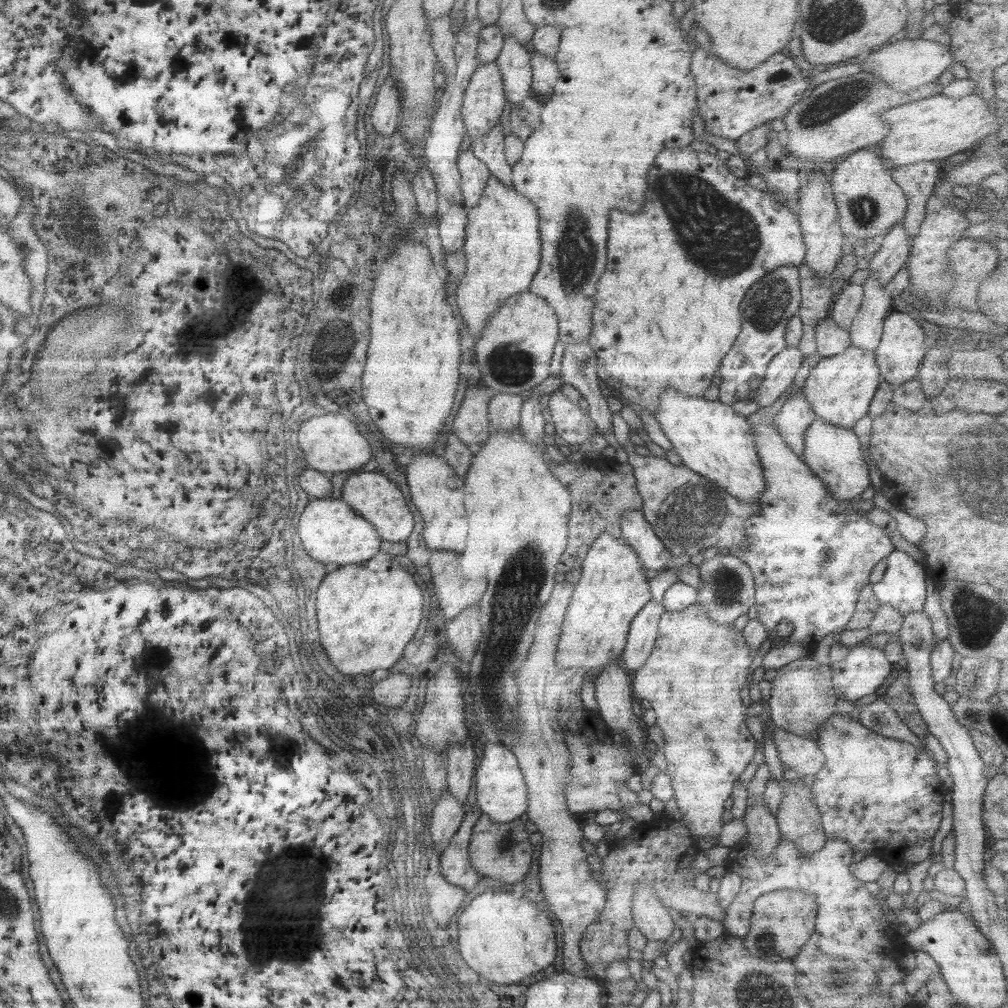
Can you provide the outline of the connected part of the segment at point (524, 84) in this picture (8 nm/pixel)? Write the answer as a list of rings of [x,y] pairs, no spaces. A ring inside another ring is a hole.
[[[504,36],[494,63],[501,73],[503,94],[509,104],[519,105],[525,97],[531,96],[530,54],[525,46],[513,37]]]

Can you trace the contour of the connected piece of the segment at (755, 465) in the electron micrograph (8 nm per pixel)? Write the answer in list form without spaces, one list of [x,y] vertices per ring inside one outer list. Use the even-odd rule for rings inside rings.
[[[664,388],[658,395],[654,420],[684,467],[715,483],[736,500],[758,503],[765,480],[746,417],[734,413],[727,404],[684,396],[673,388]]]

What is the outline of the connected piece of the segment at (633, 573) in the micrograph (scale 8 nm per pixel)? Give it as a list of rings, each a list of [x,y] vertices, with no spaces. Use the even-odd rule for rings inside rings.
[[[599,533],[581,563],[581,573],[569,597],[568,605],[560,626],[559,638],[556,643],[555,665],[557,667],[581,667],[587,676],[593,677],[605,665],[618,662],[626,642],[627,631],[631,619],[639,609],[649,601],[649,585],[647,575],[635,555],[635,551],[620,538]]]

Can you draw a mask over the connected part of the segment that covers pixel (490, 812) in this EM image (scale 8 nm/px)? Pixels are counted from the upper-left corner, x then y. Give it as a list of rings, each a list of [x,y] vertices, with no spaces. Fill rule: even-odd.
[[[485,744],[481,760],[474,768],[475,806],[494,823],[509,823],[526,809],[526,786],[514,754],[501,744]]]

